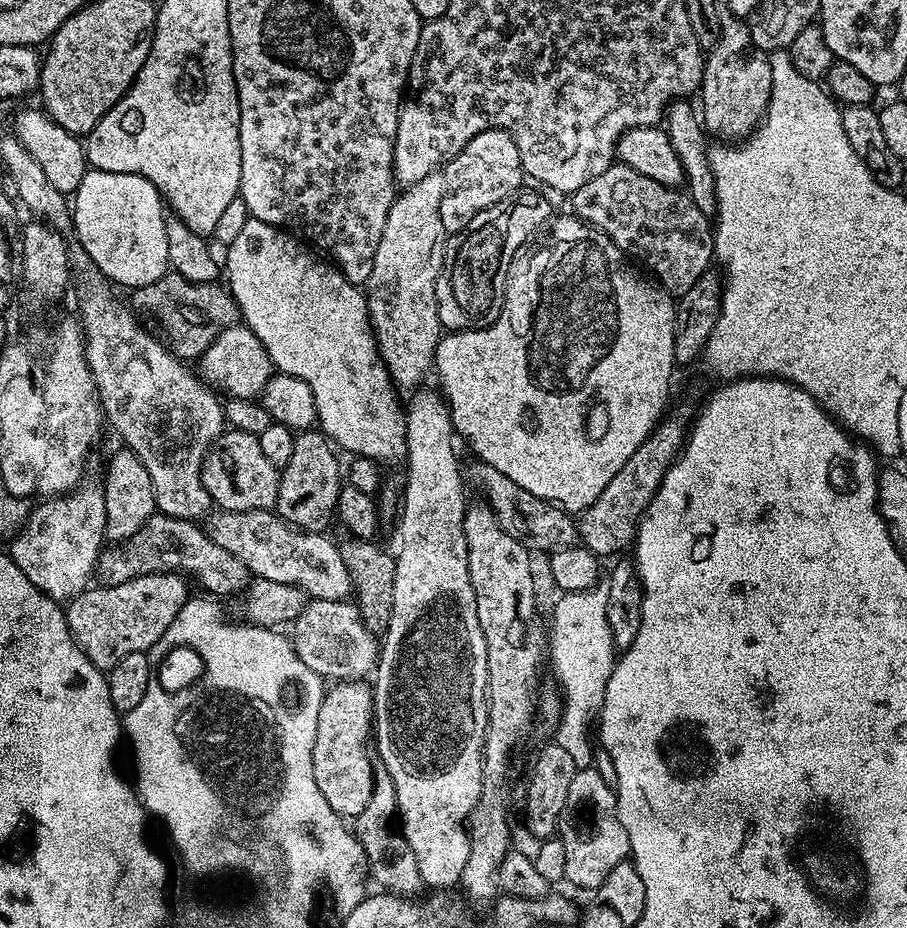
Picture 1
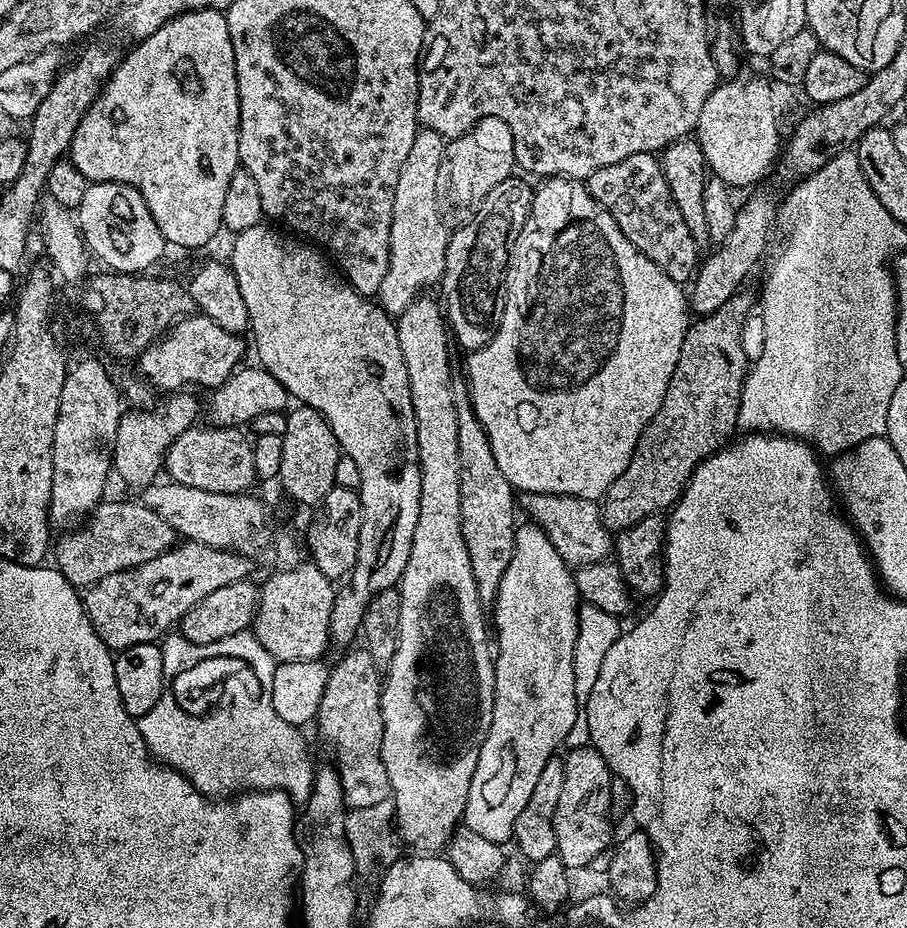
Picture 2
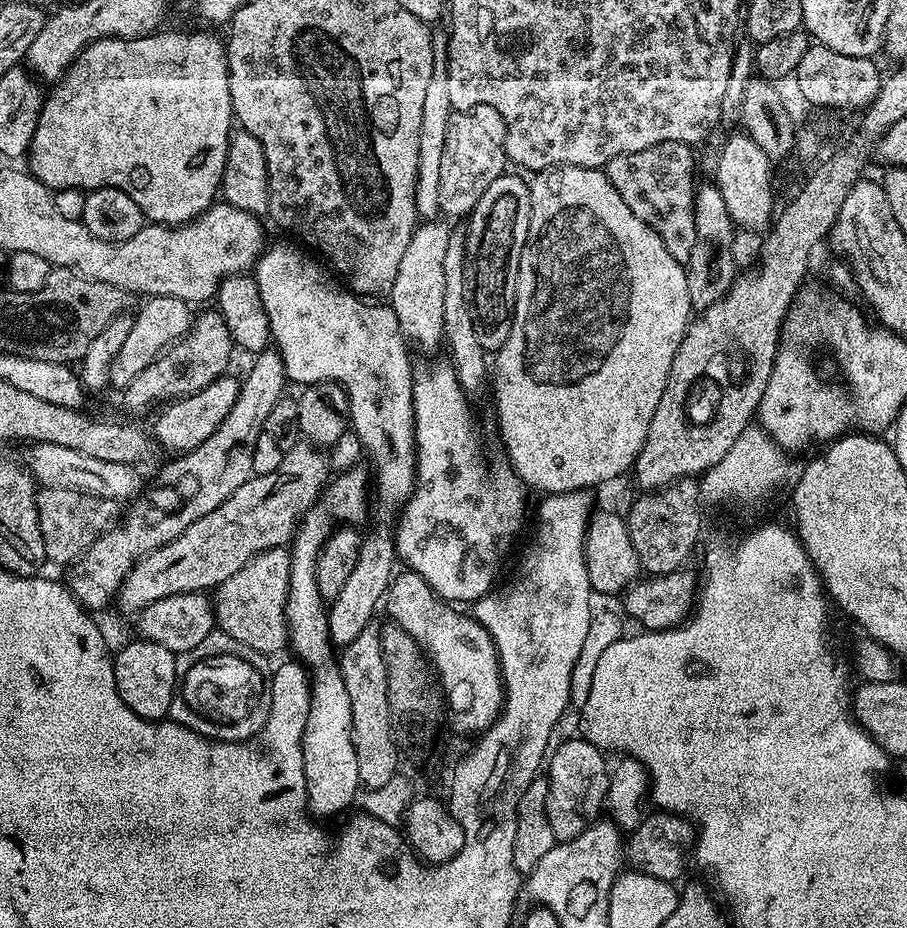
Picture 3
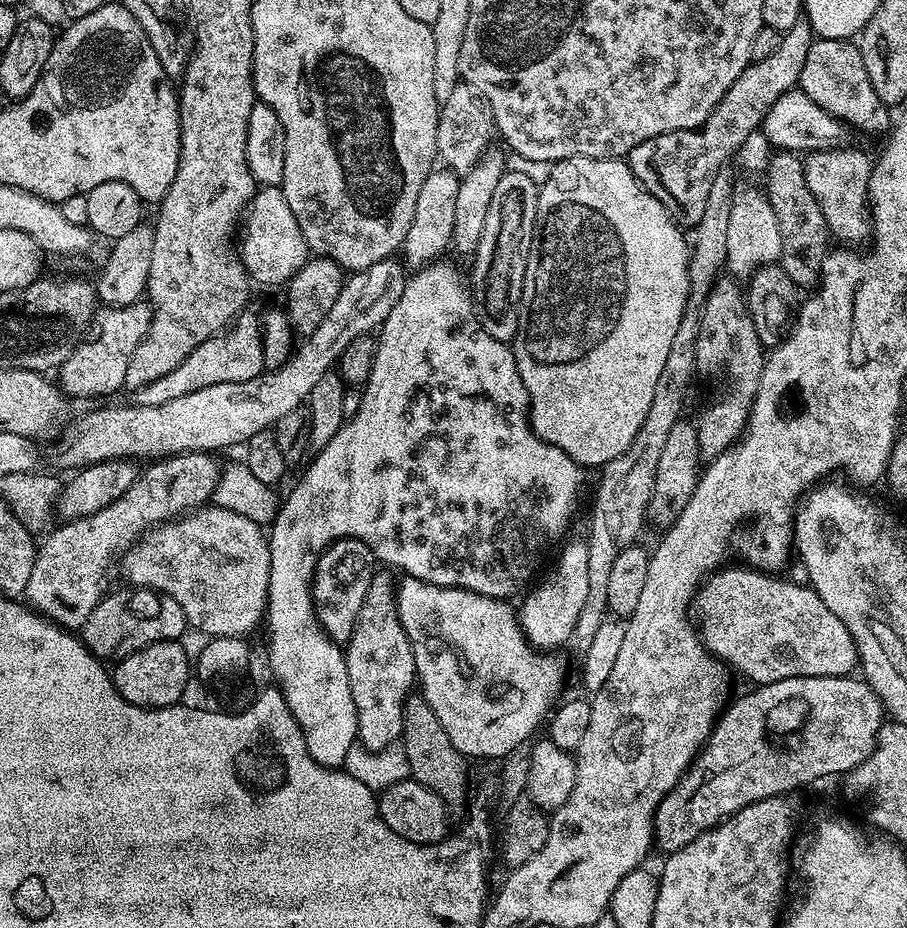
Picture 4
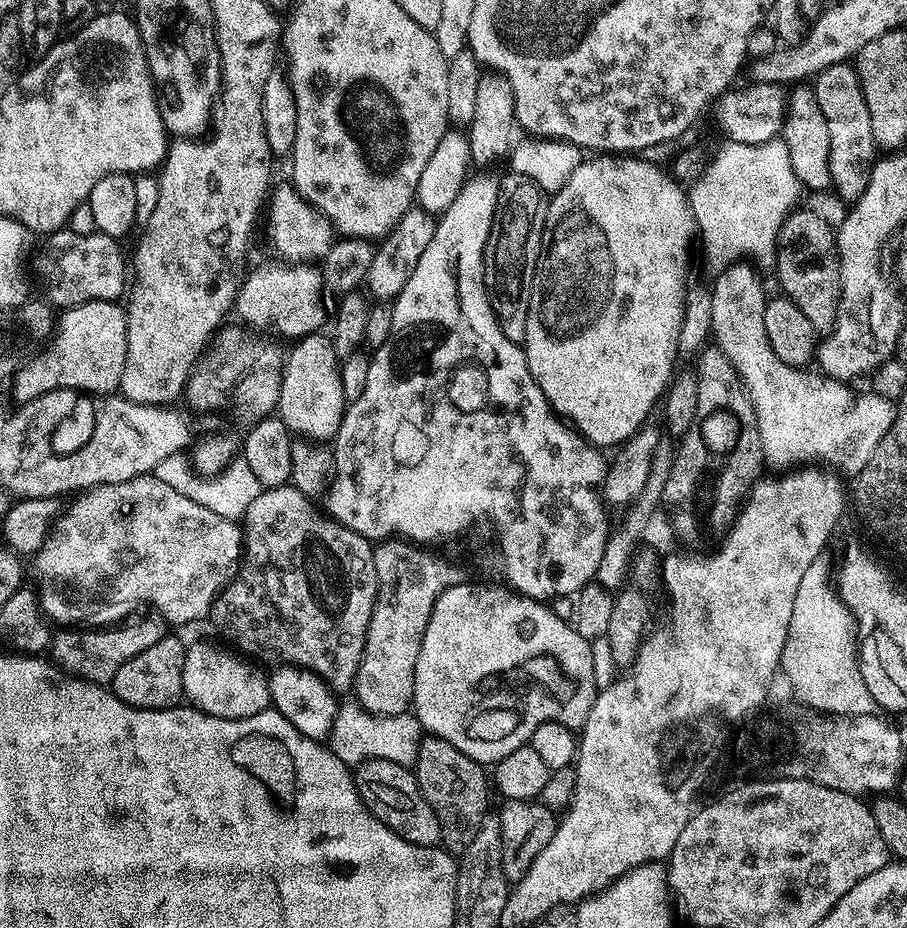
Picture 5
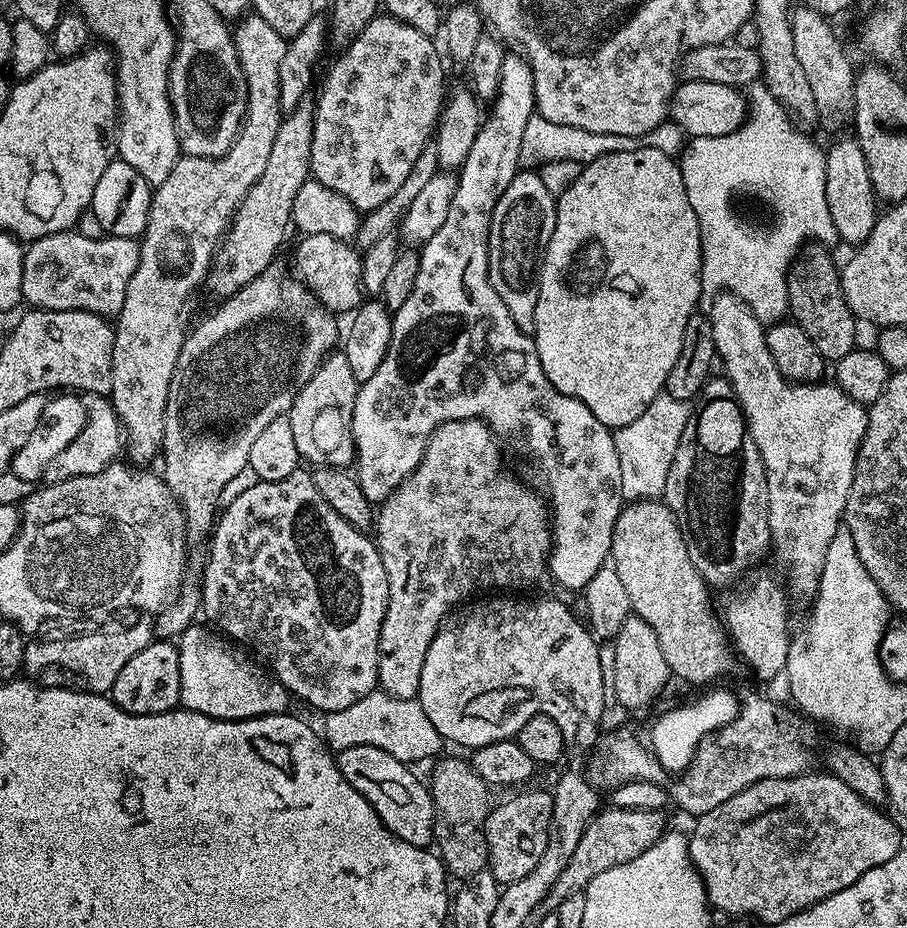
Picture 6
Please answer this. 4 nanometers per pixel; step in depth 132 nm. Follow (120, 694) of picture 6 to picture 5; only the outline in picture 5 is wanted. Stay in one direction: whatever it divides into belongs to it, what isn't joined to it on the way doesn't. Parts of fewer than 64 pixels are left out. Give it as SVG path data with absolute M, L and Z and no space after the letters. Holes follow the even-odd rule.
M175 634L163 636L154 646L142 650L142 654L134 654L130 662L126 662L114 674L110 690L122 702L131 708L149 708L162 710L175 708L185 699L184 694L184 654L185 641L180 641Z

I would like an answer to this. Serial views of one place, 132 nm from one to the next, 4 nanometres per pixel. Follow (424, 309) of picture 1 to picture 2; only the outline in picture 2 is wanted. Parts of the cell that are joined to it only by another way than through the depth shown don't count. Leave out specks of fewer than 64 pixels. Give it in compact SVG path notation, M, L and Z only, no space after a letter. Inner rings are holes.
M421 127L410 145L410 154L406 154L406 162L402 162L402 170L398 170L390 222L390 262L378 293L380 307L393 318L399 318L414 301L421 299L423 288L430 287L435 280L437 283L444 275L450 229L438 214L436 191L445 143L445 137Z

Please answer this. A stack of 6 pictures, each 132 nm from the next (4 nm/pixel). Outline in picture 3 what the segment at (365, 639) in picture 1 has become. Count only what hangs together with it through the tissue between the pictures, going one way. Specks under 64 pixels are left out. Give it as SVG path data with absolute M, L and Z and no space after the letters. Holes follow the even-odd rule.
M287 547L270 548L252 556L242 570L214 589L216 628L239 642L271 657L272 652L285 651L288 623L284 617L288 583L290 582L290 552Z

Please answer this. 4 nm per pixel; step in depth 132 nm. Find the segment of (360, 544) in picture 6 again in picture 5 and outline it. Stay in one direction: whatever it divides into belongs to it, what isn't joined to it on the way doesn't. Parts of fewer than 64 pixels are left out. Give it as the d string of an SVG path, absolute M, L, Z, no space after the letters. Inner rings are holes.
M291 483L283 484L277 488L265 488L259 494L258 498L252 502L246 515L246 561L242 566L242 573L228 585L220 594L214 605L214 617L216 616L216 624L220 627L220 632L229 640L229 645L235 646L241 653L252 654L248 652L256 652L259 648L264 648L268 644L268 604L277 612L276 625L273 626L272 632L276 635L276 641L273 642L272 648L276 652L280 652L280 656L285 665L295 666L297 668L308 668L312 672L319 674L328 684L328 687L337 694L343 692L351 693L354 688L356 679L356 671L360 665L360 659L364 653L364 643L366 642L366 630L370 626L370 614L374 610L374 602L376 601L376 571L374 570L374 547L373 541L367 540L364 536L359 536L354 530L344 528L341 524L336 523L330 518L318 520L316 512L312 509L313 501L309 497L301 494L297 488L293 488Z

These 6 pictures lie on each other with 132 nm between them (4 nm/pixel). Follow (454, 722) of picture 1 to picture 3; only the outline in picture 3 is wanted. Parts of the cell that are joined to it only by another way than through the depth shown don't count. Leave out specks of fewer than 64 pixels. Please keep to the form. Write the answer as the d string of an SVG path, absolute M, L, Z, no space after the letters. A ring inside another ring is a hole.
M432 218L417 227L416 233L410 238L410 246L406 246L406 254L402 254L402 263L398 266L398 274L394 278L394 286L390 293L390 307L394 310L394 314L398 314L398 322L405 337L413 345L420 344L424 352L434 351L436 344L438 348L444 339L442 326L442 301L446 290L444 260L450 228L439 224L438 221L439 219Z

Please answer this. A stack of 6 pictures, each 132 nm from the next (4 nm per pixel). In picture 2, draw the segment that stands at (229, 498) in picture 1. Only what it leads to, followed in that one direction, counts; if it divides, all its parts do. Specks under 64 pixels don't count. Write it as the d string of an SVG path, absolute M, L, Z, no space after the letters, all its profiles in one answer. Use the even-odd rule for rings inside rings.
M207 426L187 428L174 440L166 453L166 476L174 484L194 486L218 494L244 494L258 477L254 470L252 440L244 437L236 426Z

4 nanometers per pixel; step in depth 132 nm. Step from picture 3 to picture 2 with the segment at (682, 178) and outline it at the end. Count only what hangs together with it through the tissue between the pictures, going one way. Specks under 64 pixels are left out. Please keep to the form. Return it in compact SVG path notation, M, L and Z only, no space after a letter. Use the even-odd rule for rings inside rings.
M653 153L630 154L630 158L622 158L622 162L614 162L614 166L602 166L588 176L586 183L588 193L612 215L614 222L618 222L618 230L622 230L622 234L626 234L626 238L630 238L630 242L636 249L646 254L646 258L650 258L650 262L654 262L654 266L658 266L658 270L662 270L666 278L674 278L674 282L684 286L695 277L697 267L702 260L701 245L694 242L694 234L690 234L690 226L686 226L678 206L674 206L670 186L666 186L666 178L660 169L659 159Z

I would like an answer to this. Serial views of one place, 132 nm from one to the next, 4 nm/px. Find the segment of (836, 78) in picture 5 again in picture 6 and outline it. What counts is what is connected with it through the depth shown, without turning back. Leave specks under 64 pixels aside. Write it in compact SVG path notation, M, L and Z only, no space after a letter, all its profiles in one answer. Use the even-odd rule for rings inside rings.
M855 138L836 140L826 148L826 211L834 218L834 230L841 241L859 246L874 230L878 215L878 201L870 174L866 170L866 154Z

